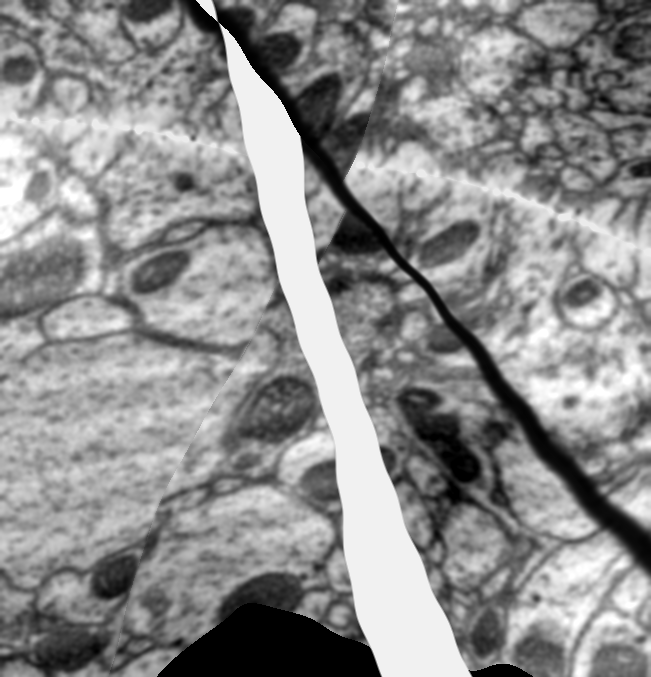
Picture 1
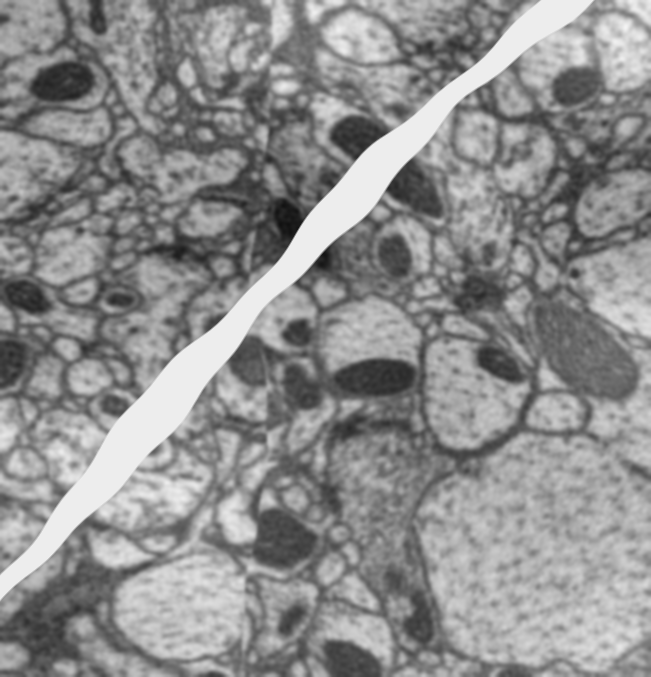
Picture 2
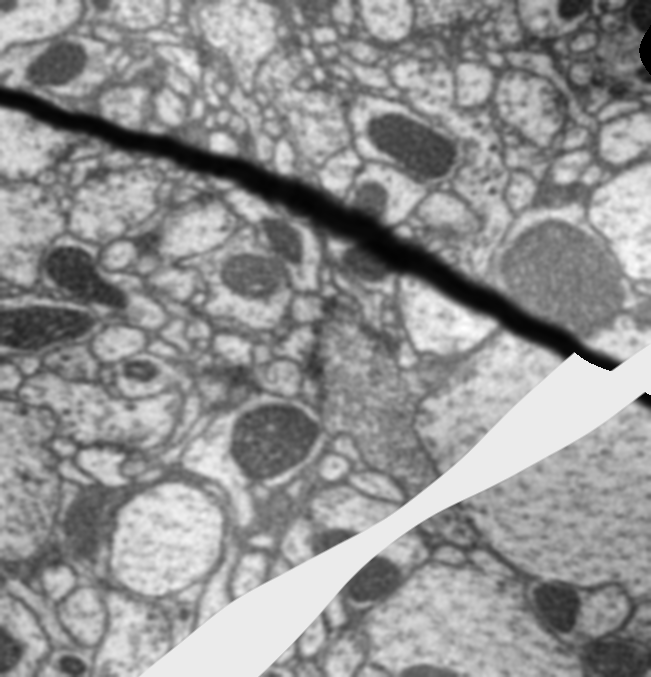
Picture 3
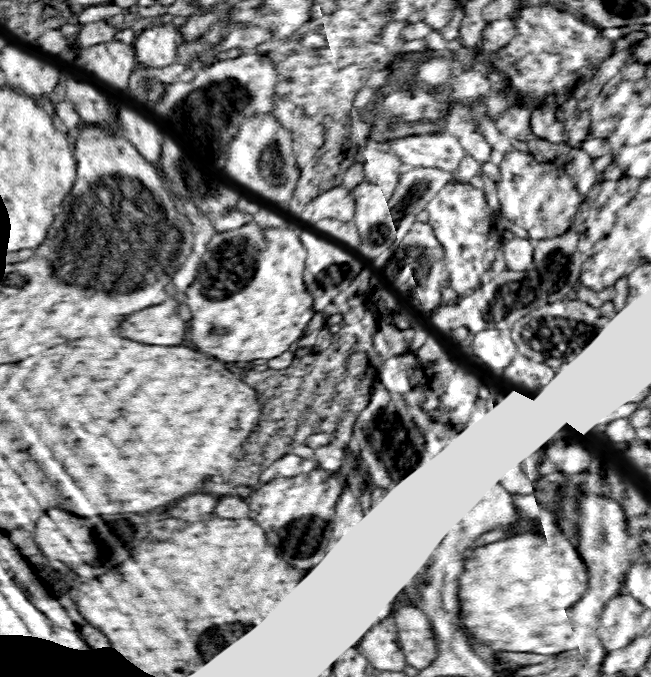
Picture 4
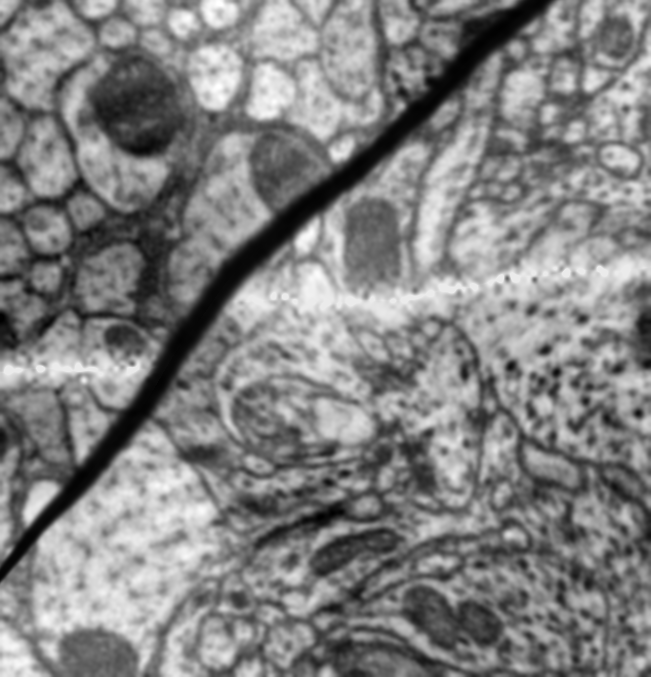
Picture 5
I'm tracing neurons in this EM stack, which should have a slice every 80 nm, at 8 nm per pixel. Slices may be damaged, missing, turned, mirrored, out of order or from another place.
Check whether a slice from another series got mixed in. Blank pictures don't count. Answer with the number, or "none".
5

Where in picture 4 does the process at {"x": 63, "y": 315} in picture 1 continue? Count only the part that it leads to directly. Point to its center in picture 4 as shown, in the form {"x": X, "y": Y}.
{"x": 155, "y": 326}

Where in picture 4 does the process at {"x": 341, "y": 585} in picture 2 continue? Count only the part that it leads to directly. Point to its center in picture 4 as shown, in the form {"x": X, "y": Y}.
{"x": 289, "y": 465}

